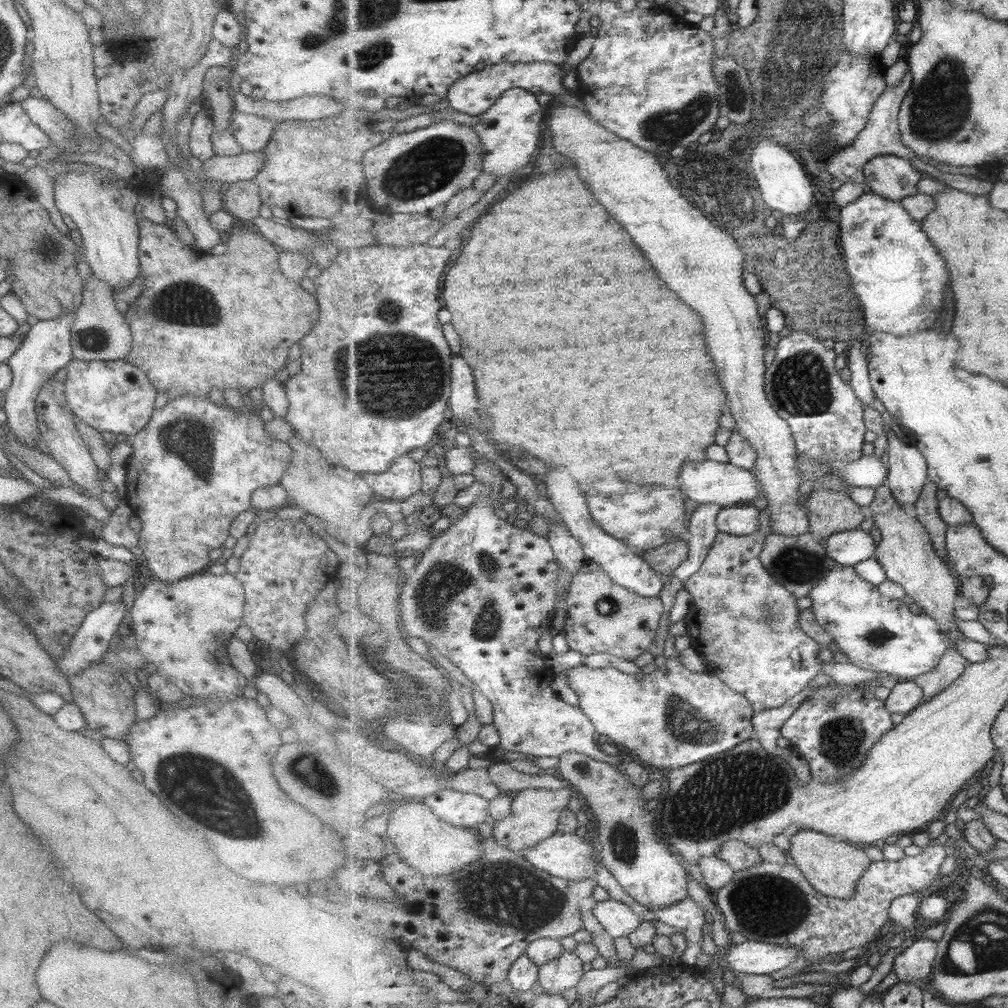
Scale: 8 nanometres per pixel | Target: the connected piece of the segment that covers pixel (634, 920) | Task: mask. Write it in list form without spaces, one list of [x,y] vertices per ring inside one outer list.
[[[608,899],[597,902],[593,906],[593,913],[613,938],[629,936],[643,922],[643,919],[639,918],[627,904],[619,902],[619,900]]]

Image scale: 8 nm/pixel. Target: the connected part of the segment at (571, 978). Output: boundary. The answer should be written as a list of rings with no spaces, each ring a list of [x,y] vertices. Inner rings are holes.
[[[563,950],[563,954],[557,960],[547,962],[539,968],[537,980],[545,988],[545,993],[563,994],[565,990],[576,988],[581,982],[586,972],[583,968],[585,964],[577,954]]]

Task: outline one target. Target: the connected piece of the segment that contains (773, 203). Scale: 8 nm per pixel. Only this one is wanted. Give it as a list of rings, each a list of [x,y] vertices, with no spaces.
[[[762,138],[750,158],[750,166],[755,170],[755,177],[759,179],[763,199],[771,209],[780,211],[785,216],[799,216],[801,219],[817,212],[818,205],[813,198],[811,176],[792,149],[779,145],[771,138]]]

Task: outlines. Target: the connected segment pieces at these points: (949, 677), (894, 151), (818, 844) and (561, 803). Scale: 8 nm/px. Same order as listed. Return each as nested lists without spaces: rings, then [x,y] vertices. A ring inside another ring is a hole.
[[[949,648],[935,670],[913,681],[924,691],[925,702],[930,701],[951,687],[969,665],[957,648]]]
[[[911,71],[908,72],[899,85],[888,87],[878,99],[871,111],[867,127],[862,133],[859,133],[858,140],[851,146],[835,151],[823,163],[823,168],[835,178],[835,185],[847,185],[849,183],[867,184],[869,188],[871,185],[866,180],[864,167],[873,159],[882,155],[894,155],[900,158],[921,159],[918,154],[910,150],[906,145],[902,144],[902,136],[899,131],[899,113],[907,96],[907,92],[913,86],[913,75]]]
[[[817,830],[796,831],[790,840],[788,855],[799,867],[807,880],[823,895],[830,898],[848,900],[855,897],[857,882],[863,878],[872,862],[863,851],[863,846],[845,842],[835,836]]]
[[[573,786],[563,787],[559,790],[547,788],[526,788],[512,795],[514,802],[511,808],[511,816],[505,820],[497,820],[493,824],[493,836],[501,846],[507,846],[518,854],[523,854],[525,849],[533,847],[541,841],[545,841],[558,832],[559,818],[567,810],[569,800],[579,797],[579,792]]]

